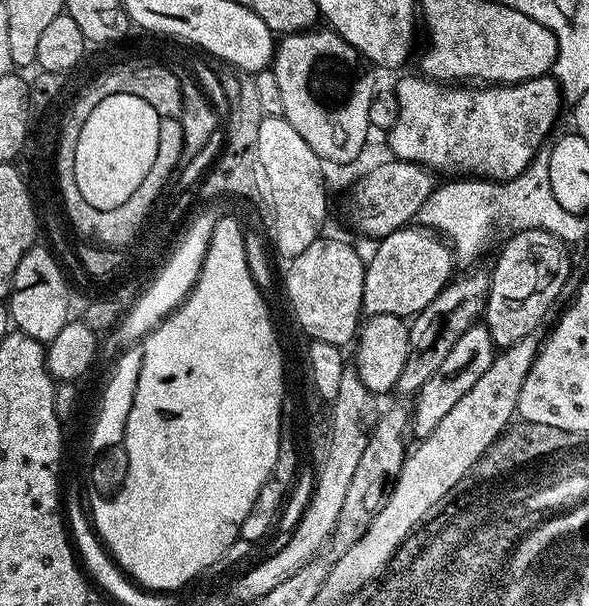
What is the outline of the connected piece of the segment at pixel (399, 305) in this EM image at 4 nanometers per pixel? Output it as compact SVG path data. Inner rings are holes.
M407 227L398 229L392 235L381 238L374 249L374 254L366 261L366 274L364 275L364 295L362 296L362 311L366 317L376 315L396 315L403 319L413 318L440 291L452 280L455 274L456 258L447 242L434 230L425 227Z

